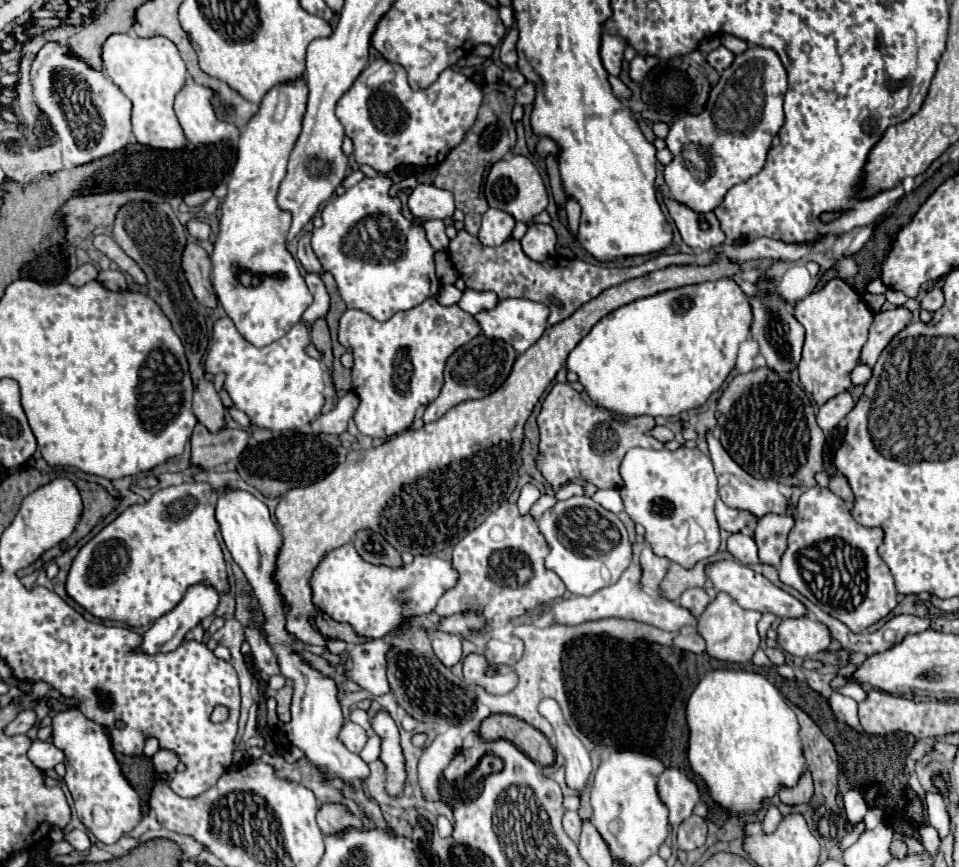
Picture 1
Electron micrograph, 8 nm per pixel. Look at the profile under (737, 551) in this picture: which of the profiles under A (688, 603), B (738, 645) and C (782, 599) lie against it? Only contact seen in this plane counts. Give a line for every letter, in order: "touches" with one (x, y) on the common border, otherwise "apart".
A: apart
B: apart
C: touches (740, 562)

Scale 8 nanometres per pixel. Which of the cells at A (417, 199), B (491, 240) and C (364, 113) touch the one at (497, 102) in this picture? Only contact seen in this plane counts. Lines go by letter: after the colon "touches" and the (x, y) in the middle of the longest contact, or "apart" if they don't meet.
A: touches (446, 190)
B: touches (480, 221)
C: touches (466, 132)

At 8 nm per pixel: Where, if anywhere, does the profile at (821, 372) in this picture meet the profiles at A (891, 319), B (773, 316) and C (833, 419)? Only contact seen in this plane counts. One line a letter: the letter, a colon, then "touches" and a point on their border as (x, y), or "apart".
A: touches (866, 340)
B: touches (804, 333)
C: touches (835, 396)

